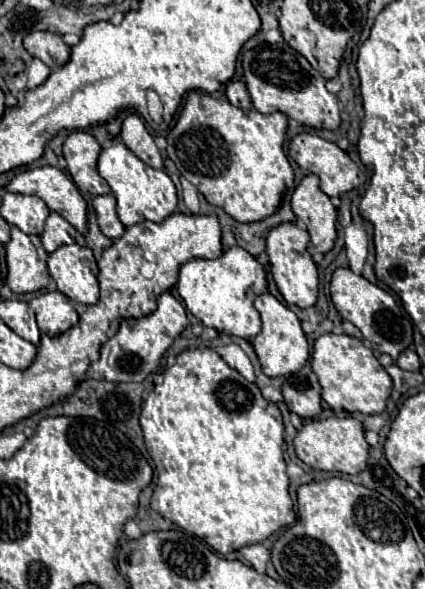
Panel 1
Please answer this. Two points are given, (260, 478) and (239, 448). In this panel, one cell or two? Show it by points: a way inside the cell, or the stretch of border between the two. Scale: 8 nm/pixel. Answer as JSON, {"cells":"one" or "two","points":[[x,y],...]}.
{"cells":"one","points":[[249,465]]}

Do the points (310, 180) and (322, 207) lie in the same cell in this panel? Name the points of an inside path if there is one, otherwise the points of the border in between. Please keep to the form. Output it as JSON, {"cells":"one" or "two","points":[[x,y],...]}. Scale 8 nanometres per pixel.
{"cells":"one","points":[[309,197]]}

